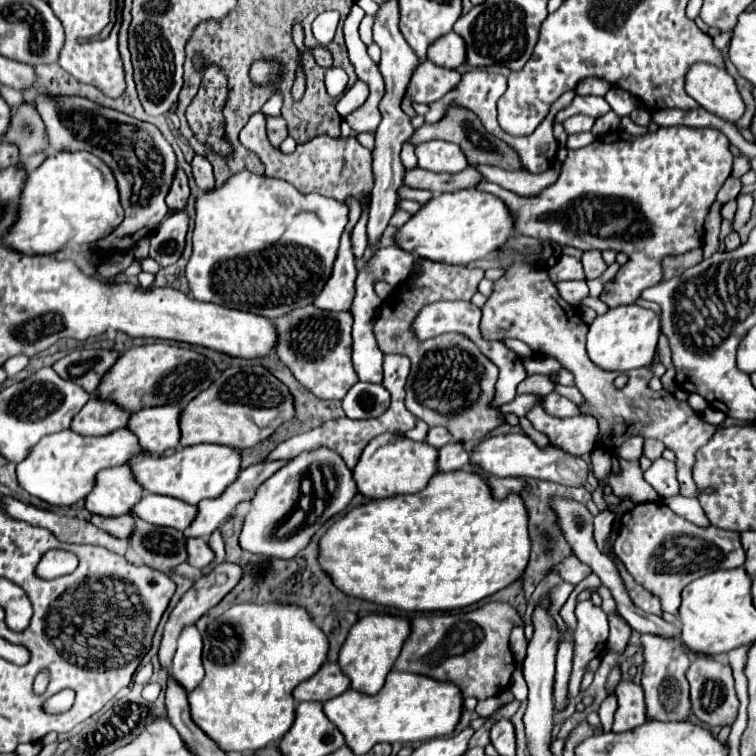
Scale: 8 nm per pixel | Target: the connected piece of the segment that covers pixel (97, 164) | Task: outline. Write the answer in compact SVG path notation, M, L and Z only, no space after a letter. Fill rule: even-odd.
M50 152L50 156L30 172L22 198L20 198L20 214L10 232L2 238L4 244L16 248L26 254L56 254L62 248L80 248L84 244L98 242L112 234L124 220L124 210L120 206L118 186L110 168L90 152Z

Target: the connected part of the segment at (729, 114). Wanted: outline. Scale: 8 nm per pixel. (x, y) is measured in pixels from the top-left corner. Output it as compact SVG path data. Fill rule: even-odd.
M696 64L686 74L686 92L708 112L728 122L738 122L744 114L744 102L734 78L712 64Z

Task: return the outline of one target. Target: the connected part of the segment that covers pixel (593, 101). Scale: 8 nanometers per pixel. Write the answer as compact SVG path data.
M576 96L574 102L568 108L564 108L556 114L556 122L564 122L566 118L576 116L576 114L586 114L586 116L592 116L592 118L600 118L606 112L610 112L610 106L606 104L604 98L600 98L600 96Z

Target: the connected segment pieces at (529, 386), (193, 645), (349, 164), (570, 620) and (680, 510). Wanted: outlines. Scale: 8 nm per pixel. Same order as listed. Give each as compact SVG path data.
M536 374L536 376L528 376L528 378L518 386L518 394L534 392L534 394L546 396L546 394L550 394L550 392L554 390L554 386L556 386L556 384L552 382L550 376L540 376L540 374Z
M194 624L186 626L178 638L178 650L174 654L170 672L188 692L202 682L202 636Z
M256 112L250 122L240 132L240 142L252 150L258 152L260 160L266 166L266 176L282 178L296 186L302 194L322 194L332 196L340 202L344 202L348 196L356 196L358 200L370 198L374 178L372 178L372 154L368 148L364 148L356 136L348 138L330 138L330 136L316 136L310 142L296 146L292 154L282 154L280 150L274 150L272 144L266 138L266 118L264 114Z
M572 594L572 596L566 600L564 608L560 610L560 614L562 614L562 618L566 620L566 624L570 626L570 630L574 630L574 626L576 626L576 618L574 618L574 606L576 606L576 596Z
M670 496L670 498L664 498L664 504L666 504L672 512L676 512L678 516L690 520L690 522L696 524L696 526L702 526L702 528L710 526L710 520L706 520L706 516L704 516L700 504L698 504L694 498Z

